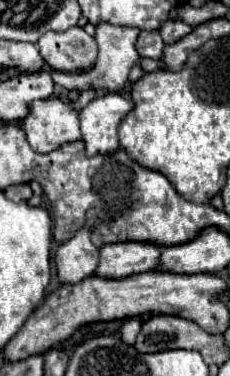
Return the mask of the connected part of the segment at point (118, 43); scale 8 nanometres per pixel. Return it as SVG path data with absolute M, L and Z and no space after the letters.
M100 24L96 26L96 42L98 42L98 60L92 66L92 70L84 72L62 72L53 70L51 73L55 84L61 85L68 90L108 90L108 92L121 92L126 86L128 72L138 60L138 52L134 48L134 42L138 38L138 28L126 28L126 26L112 26L112 24Z

